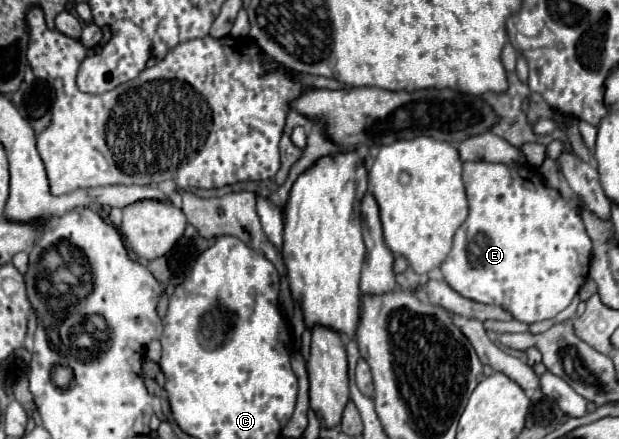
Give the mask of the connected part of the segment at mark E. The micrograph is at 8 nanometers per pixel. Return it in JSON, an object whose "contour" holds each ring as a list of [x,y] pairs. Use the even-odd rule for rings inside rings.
{"contour":[[[465,161],[463,183],[469,201],[469,217],[457,229],[453,249],[441,265],[447,285],[477,303],[499,305],[507,313],[513,313],[513,319],[527,325],[553,319],[567,309],[588,277],[591,260],[592,241],[585,225],[581,225],[581,217],[569,207],[559,191],[549,189],[541,181],[539,171],[525,165]]]}

